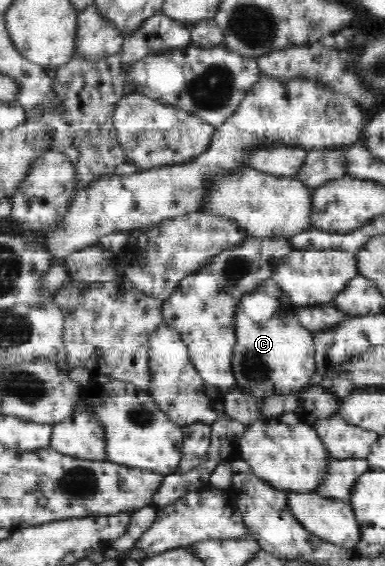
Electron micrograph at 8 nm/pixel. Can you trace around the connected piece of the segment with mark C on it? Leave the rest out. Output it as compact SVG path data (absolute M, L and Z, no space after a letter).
M271 278L241 298L235 310L237 342L233 346L233 362L231 362L237 388L251 396L264 399L273 395L294 394L309 386L311 376L316 373L314 333L301 326L295 316L295 309L296 306Z

